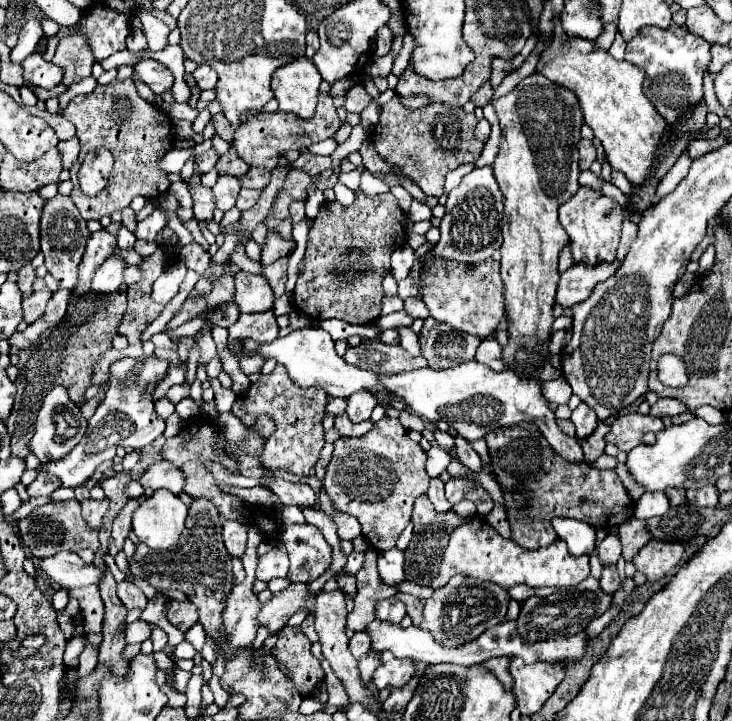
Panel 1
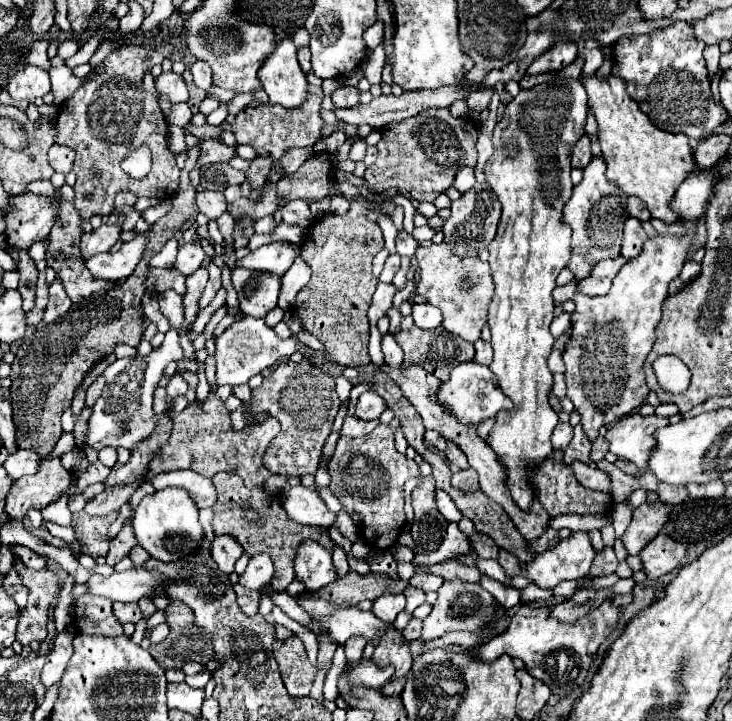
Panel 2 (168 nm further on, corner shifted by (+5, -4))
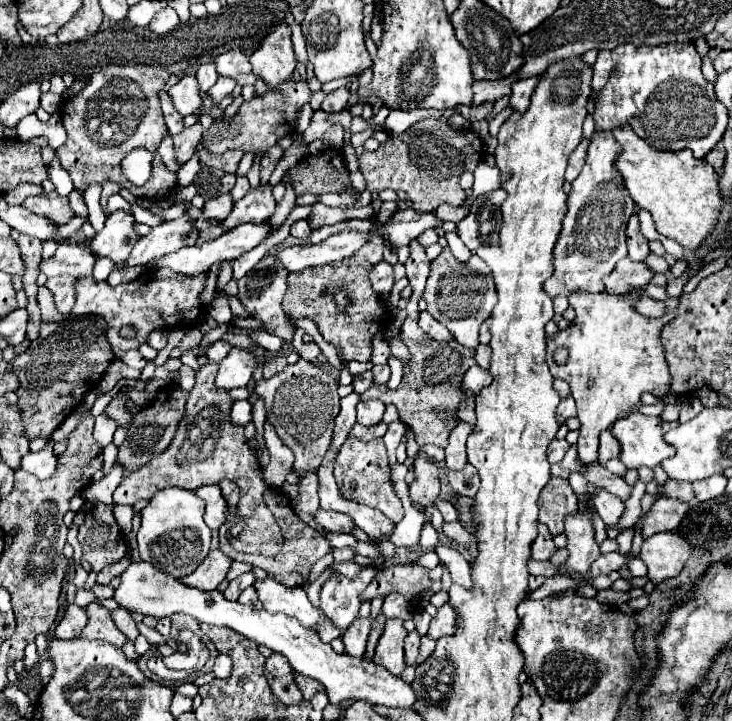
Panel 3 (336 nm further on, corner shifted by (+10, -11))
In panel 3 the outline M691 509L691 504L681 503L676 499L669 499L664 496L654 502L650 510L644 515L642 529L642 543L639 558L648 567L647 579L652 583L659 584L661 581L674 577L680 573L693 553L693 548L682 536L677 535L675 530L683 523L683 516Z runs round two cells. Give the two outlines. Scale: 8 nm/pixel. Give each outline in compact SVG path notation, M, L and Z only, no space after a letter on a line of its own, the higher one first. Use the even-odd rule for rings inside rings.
M659 496L648 513L644 515L640 527L643 539L649 539L657 533L675 532L679 524L683 523L683 516L686 516L690 509L689 503L681 503L676 499Z
M664 532L644 539L639 558L648 567L647 579L659 584L680 573L693 548L676 532Z

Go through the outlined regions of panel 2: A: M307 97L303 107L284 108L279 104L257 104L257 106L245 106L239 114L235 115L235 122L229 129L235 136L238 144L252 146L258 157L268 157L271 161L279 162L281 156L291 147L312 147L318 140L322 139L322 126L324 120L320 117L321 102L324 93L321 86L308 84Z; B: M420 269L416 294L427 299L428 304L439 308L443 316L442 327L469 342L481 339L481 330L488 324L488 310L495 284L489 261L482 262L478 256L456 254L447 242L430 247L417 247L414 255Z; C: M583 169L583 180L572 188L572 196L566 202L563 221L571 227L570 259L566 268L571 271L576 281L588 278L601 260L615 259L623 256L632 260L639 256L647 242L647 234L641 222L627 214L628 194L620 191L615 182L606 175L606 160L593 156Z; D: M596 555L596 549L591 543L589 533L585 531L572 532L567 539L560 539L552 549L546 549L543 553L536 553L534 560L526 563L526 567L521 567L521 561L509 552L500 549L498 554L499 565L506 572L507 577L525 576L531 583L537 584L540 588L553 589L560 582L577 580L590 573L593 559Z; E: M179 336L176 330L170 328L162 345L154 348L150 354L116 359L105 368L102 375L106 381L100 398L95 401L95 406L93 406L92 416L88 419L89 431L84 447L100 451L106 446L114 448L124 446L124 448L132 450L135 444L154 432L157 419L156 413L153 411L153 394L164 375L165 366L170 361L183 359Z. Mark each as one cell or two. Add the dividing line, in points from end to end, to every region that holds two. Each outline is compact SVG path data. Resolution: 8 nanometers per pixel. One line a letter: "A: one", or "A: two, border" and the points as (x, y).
A: one
B: one
C: two, border (629, 216), (623, 225), (621, 246), (619, 248), (620, 254)
D: one
E: one

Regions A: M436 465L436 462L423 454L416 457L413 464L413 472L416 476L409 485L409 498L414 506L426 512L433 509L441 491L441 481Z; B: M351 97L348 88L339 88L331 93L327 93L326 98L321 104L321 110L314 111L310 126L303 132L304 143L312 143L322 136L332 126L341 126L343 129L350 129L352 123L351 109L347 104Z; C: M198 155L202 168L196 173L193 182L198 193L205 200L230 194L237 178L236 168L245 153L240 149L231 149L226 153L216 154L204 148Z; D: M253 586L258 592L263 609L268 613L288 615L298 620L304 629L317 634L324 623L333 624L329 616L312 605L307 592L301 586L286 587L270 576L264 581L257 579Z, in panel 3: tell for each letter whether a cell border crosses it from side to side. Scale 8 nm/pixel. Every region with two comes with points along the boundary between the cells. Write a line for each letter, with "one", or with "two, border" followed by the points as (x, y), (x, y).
A: one
B: two, border (347, 109), (337, 112), (321, 110)
C: two, border (202, 166), (209, 166), (234, 174)
D: one

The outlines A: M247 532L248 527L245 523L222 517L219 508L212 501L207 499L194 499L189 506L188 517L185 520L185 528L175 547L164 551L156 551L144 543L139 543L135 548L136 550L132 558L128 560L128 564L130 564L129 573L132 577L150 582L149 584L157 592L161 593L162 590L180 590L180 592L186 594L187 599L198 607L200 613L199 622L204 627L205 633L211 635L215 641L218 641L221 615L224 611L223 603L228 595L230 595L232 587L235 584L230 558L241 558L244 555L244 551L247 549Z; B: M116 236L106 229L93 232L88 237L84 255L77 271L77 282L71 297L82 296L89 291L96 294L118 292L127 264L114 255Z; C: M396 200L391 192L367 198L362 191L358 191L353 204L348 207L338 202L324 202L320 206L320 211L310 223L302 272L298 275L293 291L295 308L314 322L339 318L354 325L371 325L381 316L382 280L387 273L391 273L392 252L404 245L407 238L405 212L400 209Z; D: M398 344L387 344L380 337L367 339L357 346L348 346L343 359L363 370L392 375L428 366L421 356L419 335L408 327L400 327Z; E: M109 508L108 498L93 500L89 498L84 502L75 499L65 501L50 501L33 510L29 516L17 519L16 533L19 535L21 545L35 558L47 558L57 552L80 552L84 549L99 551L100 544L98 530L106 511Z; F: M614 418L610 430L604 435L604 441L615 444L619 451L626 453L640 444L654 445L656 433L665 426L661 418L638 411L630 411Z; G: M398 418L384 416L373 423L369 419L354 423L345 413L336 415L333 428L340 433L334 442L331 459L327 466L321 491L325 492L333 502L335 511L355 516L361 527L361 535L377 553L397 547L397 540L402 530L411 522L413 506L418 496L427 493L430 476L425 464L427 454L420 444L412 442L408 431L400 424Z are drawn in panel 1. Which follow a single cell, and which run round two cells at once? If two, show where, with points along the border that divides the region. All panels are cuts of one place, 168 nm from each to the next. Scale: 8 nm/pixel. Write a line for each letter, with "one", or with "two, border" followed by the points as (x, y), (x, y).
A: two, border (225, 519), (221, 528), (221, 538), (226, 551), (231, 556)
B: two, border (113, 255), (110, 255), (95, 270), (90, 283), (91, 290)
C: one
D: two, border (399, 342), (411, 355), (420, 355)
E: two, border (81, 503), (80, 513), (83, 521), (90, 528), (96, 529)
F: one
G: two, border (373, 423), (372, 427), (362, 435), (340, 437)

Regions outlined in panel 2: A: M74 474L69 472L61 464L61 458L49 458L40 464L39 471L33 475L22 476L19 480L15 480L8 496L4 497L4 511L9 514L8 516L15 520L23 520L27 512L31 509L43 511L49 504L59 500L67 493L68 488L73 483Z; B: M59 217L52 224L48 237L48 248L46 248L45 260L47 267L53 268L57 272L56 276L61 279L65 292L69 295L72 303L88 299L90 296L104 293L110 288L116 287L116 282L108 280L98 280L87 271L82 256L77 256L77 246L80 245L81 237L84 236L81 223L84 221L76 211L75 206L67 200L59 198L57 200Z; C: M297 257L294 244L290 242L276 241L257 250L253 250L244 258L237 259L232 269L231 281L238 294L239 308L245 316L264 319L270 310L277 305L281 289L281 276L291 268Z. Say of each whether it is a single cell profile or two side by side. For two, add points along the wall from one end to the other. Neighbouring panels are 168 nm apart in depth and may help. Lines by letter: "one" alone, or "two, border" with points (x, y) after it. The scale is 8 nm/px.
A: one
B: one
C: two, border (235, 267), (271, 271), (280, 277)

